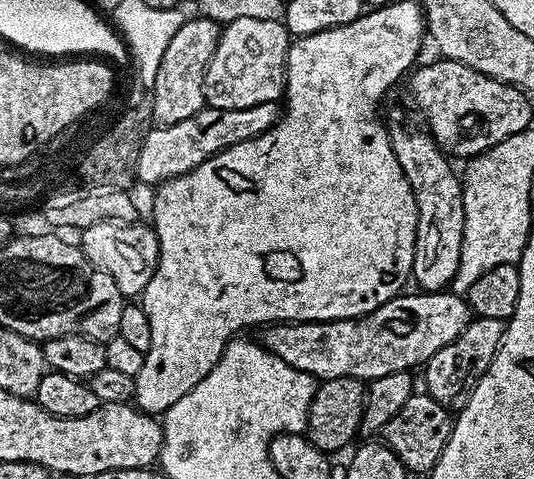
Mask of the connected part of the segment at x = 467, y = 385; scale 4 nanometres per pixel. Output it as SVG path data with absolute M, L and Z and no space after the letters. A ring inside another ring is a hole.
M474 318L470 321L467 329L463 329L463 333L459 333L459 337L455 337L455 341L451 341L451 345L443 345L443 349L439 349L439 353L435 353L423 364L424 394L430 395L435 401L439 401L444 407L450 409L464 407L466 401L469 400L469 394L475 389L475 385L483 377L483 373L487 373L499 345L503 341L506 326L504 319Z

